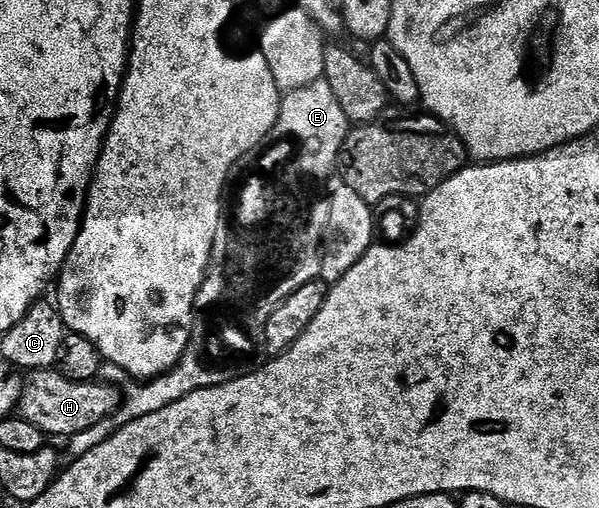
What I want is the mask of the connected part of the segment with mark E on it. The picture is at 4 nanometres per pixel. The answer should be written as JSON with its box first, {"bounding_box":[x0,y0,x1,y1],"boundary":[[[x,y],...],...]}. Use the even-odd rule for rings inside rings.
{"bounding_box":[276,79,349,173],"boundary":[[[326,79],[284,92],[279,102],[276,125],[279,126],[279,133],[299,133],[299,137],[307,141],[307,153],[315,153],[315,157],[311,157],[311,161],[315,161],[315,173],[323,173],[327,165],[340,164],[349,122],[341,103],[337,101],[337,95],[333,95],[333,87],[329,87]]]}

